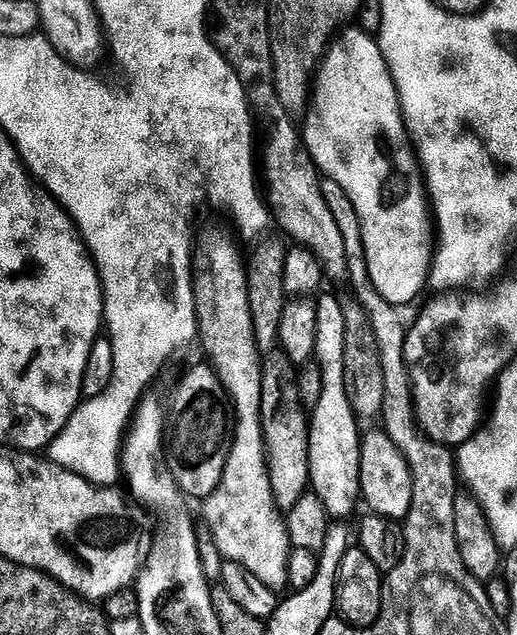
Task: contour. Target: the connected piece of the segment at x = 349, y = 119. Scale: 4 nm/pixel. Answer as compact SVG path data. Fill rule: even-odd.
M345 27L340 30L336 34L335 40L330 44L329 48L325 50L325 56L320 65L317 66L317 72L315 74L315 84L311 89L311 100L309 102L309 107L307 110L307 116L304 118L305 121L305 129L303 125L303 140L305 143L306 149L308 149L309 154L313 157L313 160L317 163L317 168L321 170L322 174L325 177L331 177L335 179L337 183L341 187L343 187L343 191L347 191L347 195L351 195L351 203L355 203L355 215L359 215L359 223L361 224L361 230L363 231L363 247L365 248L365 258L367 259L367 271L371 275L371 283L375 283L375 291L379 291L379 295L383 295L383 299L387 299L387 303L391 303L392 305L398 307L406 307L405 305L409 305L413 300L416 299L417 296L420 295L421 292L425 293L427 286L431 280L431 270L433 267L433 255L435 252L435 225L431 220L431 202L427 196L427 190L425 188L425 182L423 180L423 174L421 171L420 164L417 160L417 154L415 152L414 146L411 144L411 138L405 128L405 118L401 115L401 101L397 98L397 85L393 82L393 74L389 72L389 65L385 61L385 55L381 51L381 47L376 36L373 37L369 33L364 33L361 29L349 29L353 27Z

